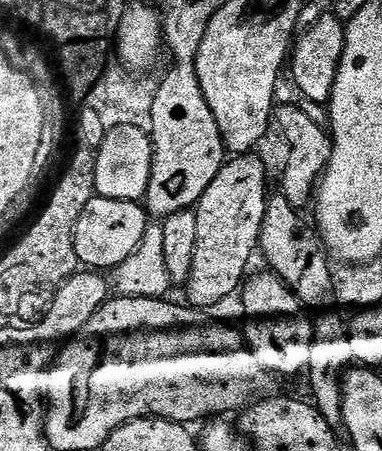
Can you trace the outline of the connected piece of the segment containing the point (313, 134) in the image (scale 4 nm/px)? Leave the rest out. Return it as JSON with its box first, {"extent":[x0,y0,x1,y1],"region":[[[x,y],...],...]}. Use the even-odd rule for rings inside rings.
{"extent":[272,103,333,210],"region":[[[278,103],[273,109],[272,123],[281,131],[285,144],[289,147],[289,161],[285,164],[285,173],[281,176],[280,195],[291,202],[298,210],[304,209],[304,204],[314,199],[315,189],[329,164],[333,153],[333,142],[330,133],[309,112],[304,112],[297,104]]]}

